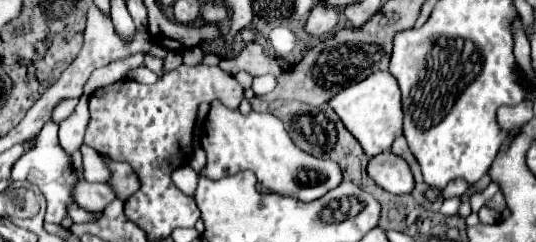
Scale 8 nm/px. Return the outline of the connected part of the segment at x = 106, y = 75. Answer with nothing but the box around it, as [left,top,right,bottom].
[83,53,143,95]

